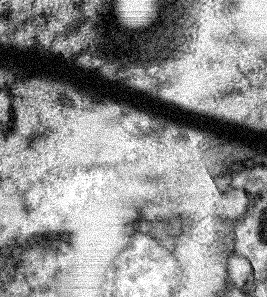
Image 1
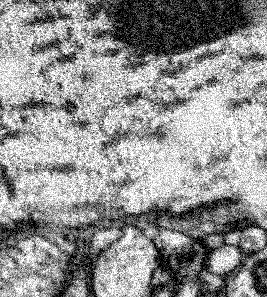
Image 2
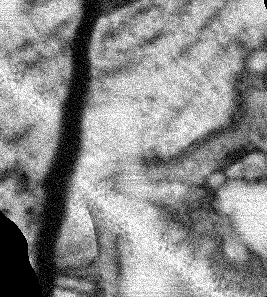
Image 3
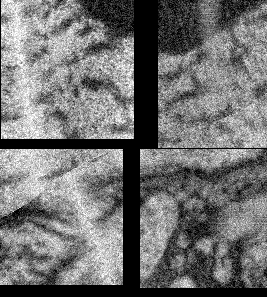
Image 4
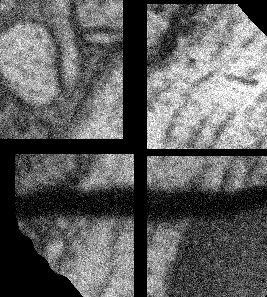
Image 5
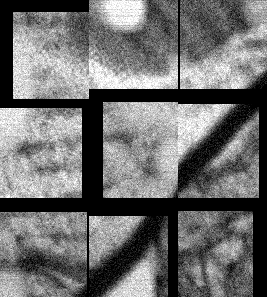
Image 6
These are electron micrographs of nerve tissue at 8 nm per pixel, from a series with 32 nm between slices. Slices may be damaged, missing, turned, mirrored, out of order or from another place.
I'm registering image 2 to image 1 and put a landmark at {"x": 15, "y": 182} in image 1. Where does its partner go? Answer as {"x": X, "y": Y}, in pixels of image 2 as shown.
{"x": 3, "y": 167}

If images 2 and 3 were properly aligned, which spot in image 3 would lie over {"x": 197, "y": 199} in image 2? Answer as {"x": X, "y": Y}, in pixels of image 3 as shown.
{"x": 186, "y": 140}

